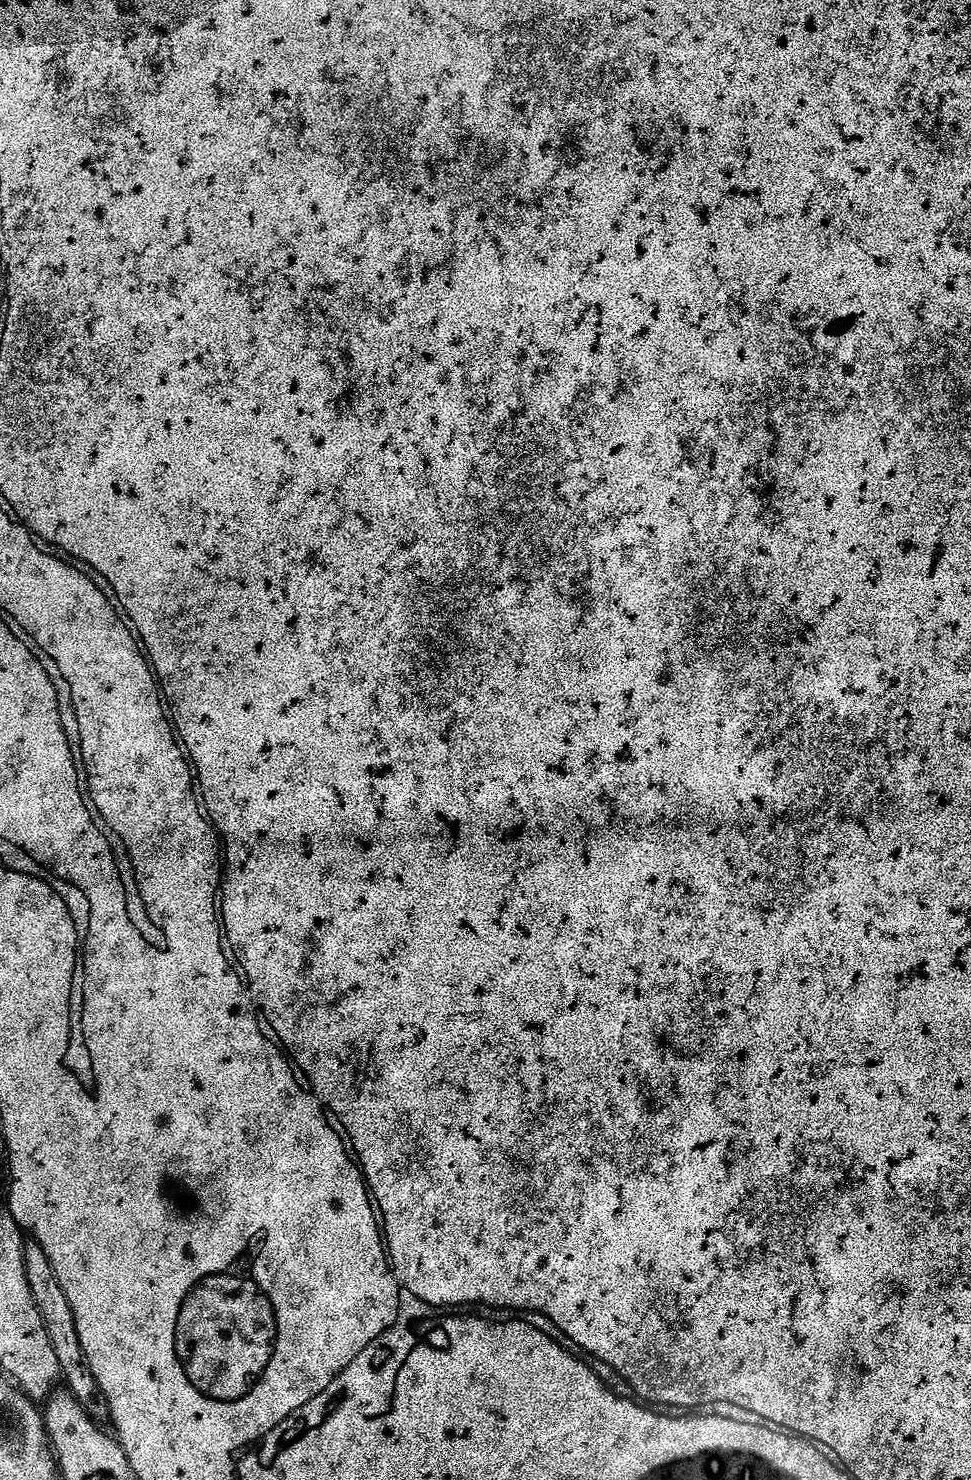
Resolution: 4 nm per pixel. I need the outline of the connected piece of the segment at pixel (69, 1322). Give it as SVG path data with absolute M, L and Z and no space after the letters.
M35 1242L25 1243L26 1250L25 1272L22 1275L23 1283L28 1284L30 1294L34 1294L34 1306L38 1306L38 1314L42 1314L42 1322L46 1326L46 1334L50 1334L50 1343L54 1346L54 1355L58 1357L60 1375L67 1391L90 1414L90 1418L101 1426L107 1425L112 1419L112 1411L102 1394L102 1386L98 1386L98 1378L90 1370L86 1362L86 1354L82 1350L82 1338L78 1338L78 1326L74 1322L74 1310L70 1306L70 1298L66 1298L66 1290L58 1282L54 1274L54 1266L50 1266L50 1258L42 1250L42 1246Z

